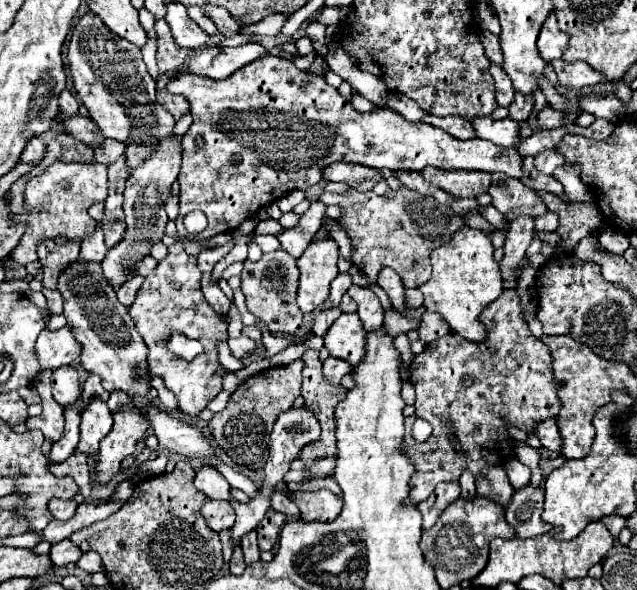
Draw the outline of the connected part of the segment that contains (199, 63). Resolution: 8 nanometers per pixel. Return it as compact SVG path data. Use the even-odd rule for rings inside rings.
M214 44L190 54L188 72L202 74L212 80L224 80L252 60L258 60L260 56L268 56L268 50L260 44L242 44L236 48Z

